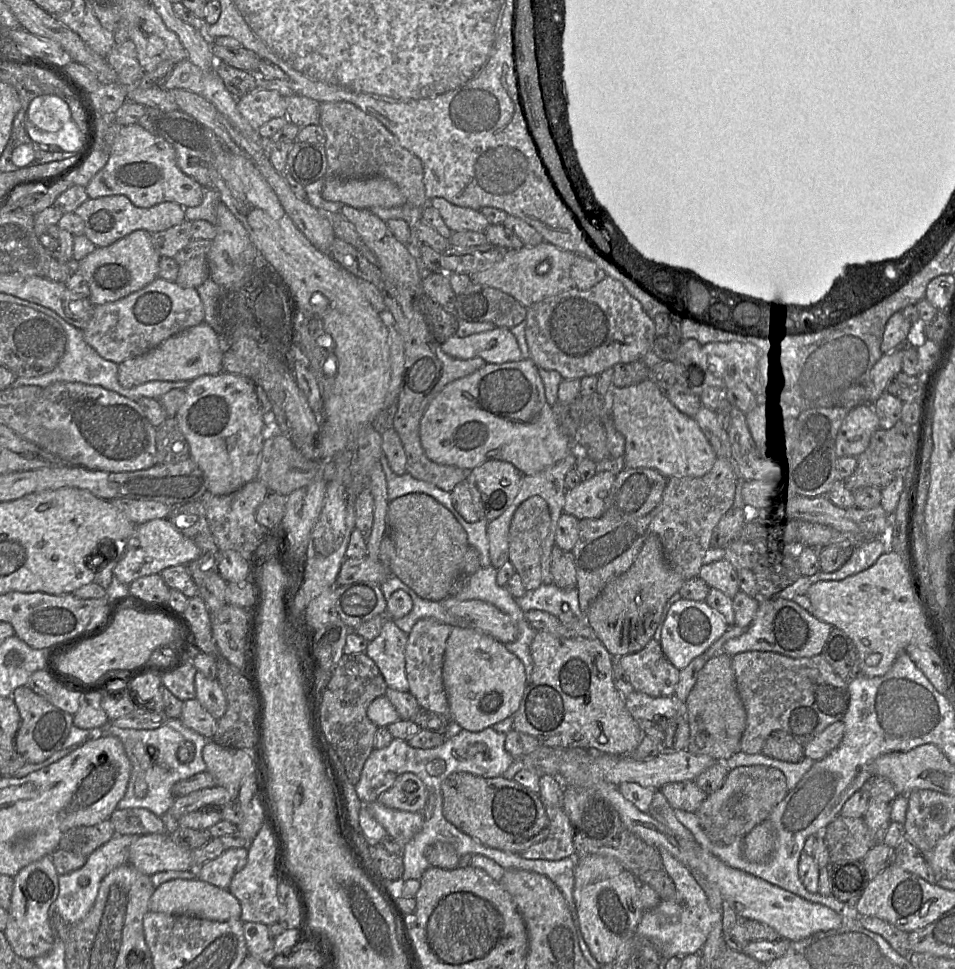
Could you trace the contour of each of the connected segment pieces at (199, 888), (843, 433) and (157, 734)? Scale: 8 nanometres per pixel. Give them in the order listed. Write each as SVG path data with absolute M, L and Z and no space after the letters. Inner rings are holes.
M173 879L155 889L149 903L150 910L171 915L190 915L211 921L224 922L241 917L241 905L228 890L200 879Z
M860 404L852 408L837 434L835 449L838 457L857 457L863 453L869 445L871 436L879 428L879 419L872 404Z
M180 718L169 719L166 725L152 730L122 729L108 726L107 724L100 729L91 730L87 741L103 736L112 736L120 739L131 764L131 775L127 790L119 802L118 808L145 808L158 817L163 816L173 805L176 798L172 794L172 788L176 783L207 770L207 766L202 758L202 750L206 744L213 741L186 727ZM170 725L174 726L179 733L172 729ZM181 734L189 737L196 745L194 757L189 763L183 763L178 759L179 749L186 744L186 740ZM137 783L145 783L147 785L147 793L143 798L135 794Z

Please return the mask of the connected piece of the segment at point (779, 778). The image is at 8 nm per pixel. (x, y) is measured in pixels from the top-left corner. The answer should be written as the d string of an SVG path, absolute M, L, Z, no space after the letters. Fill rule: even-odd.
M763 765L738 767L728 771L723 786L707 795L695 814L711 842L720 846L729 845L737 840L743 840L755 826L768 819L774 807L786 797L788 792L786 778L781 771Z

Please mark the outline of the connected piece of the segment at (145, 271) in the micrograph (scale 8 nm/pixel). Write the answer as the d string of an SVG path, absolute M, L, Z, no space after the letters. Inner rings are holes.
M136 230L111 245L96 247L93 252L82 260L74 262L74 271L77 271L86 279L90 287L89 299L94 306L99 306L122 299L153 282L159 277L160 258L161 256L152 243L151 233L145 230Z

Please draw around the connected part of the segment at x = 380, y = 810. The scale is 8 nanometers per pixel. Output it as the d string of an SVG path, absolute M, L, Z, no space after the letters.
M378 801L364 804L371 816L397 842L405 845L423 827L423 816L420 812L401 811L388 808Z

